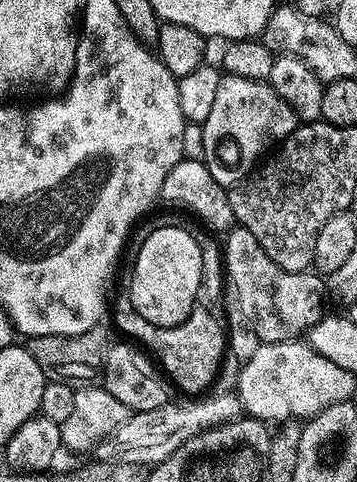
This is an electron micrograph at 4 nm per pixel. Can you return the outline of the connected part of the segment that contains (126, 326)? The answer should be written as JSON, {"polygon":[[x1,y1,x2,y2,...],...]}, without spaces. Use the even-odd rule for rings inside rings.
{"polygon":[[121,292,117,303,112,303,111,318,117,321,124,337,136,340,150,355,155,356,160,369,167,375,168,381,174,387,182,390,185,396,201,396,210,389,217,374,222,373,227,349,227,330,222,319,216,318,209,310,195,308,187,320,178,326,160,326,151,324,139,316,127,292],[177,385,177,386,176,386],[209,386,209,387,208,387]]}

